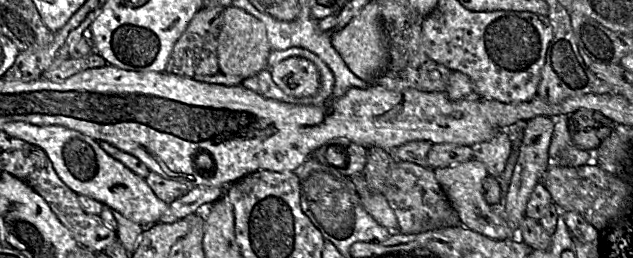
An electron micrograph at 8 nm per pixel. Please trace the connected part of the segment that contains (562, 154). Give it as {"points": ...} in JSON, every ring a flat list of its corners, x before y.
{"points":[[569,114,551,117,554,122,554,130,551,137,548,154,551,165,582,166,592,161,593,154,576,147,568,130]]}

